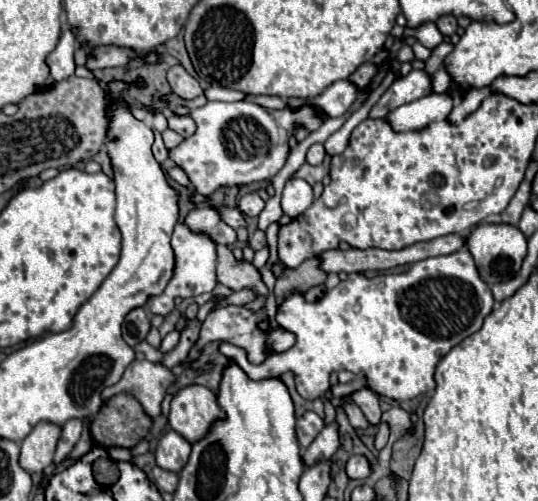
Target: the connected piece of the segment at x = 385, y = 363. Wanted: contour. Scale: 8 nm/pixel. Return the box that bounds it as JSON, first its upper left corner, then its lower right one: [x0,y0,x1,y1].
[219,249,493,401]

